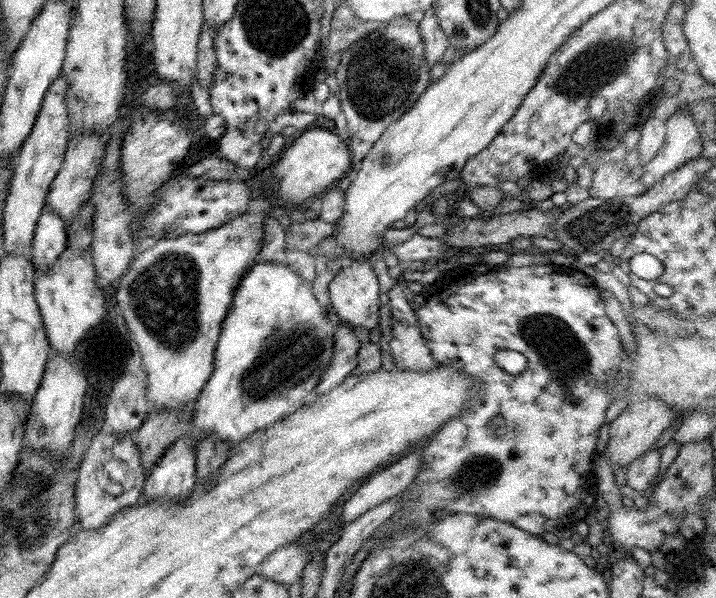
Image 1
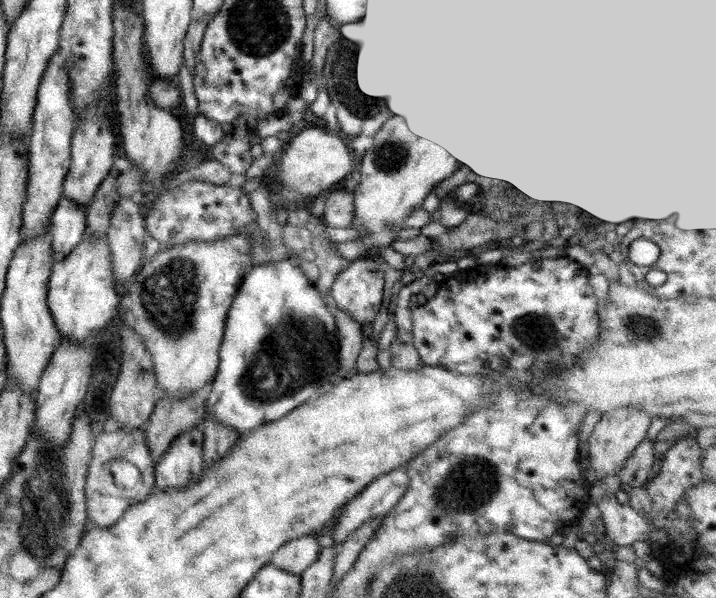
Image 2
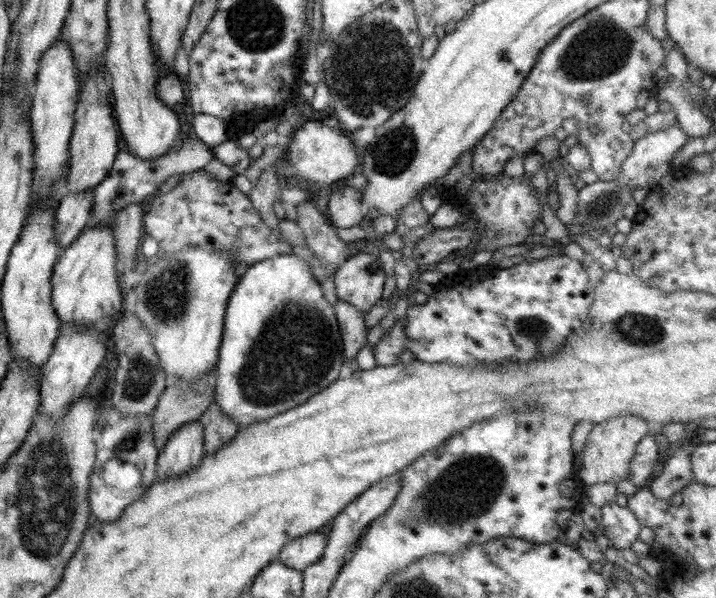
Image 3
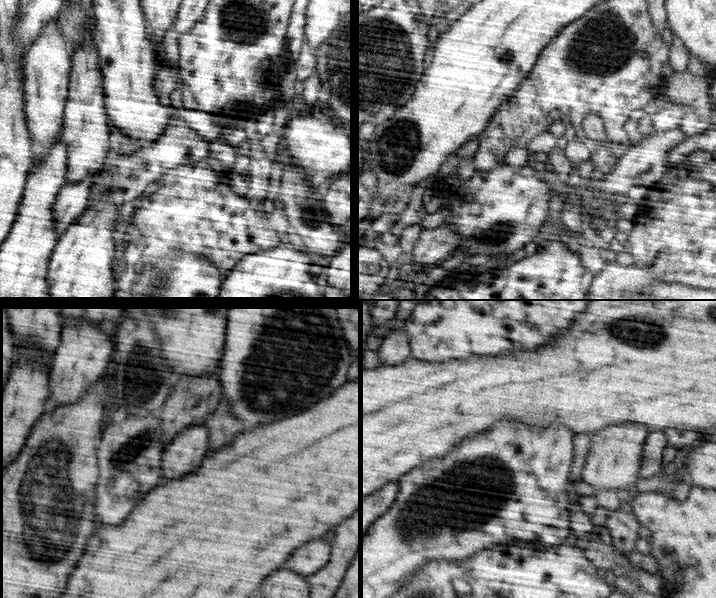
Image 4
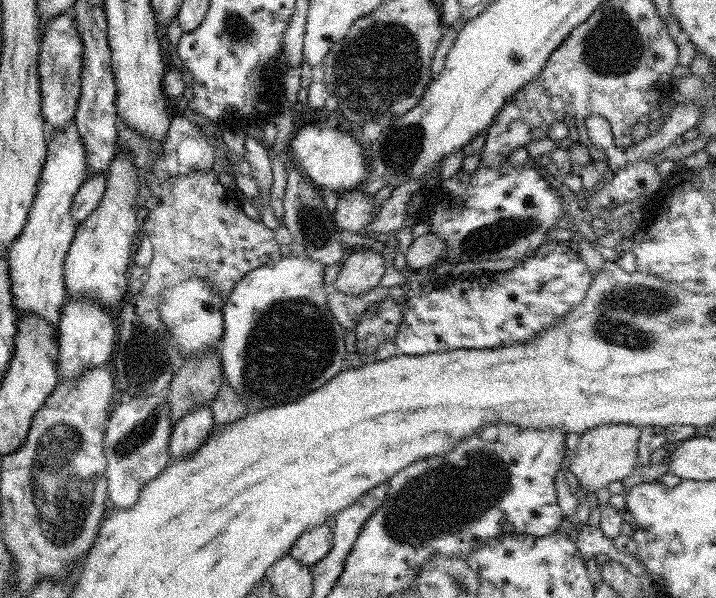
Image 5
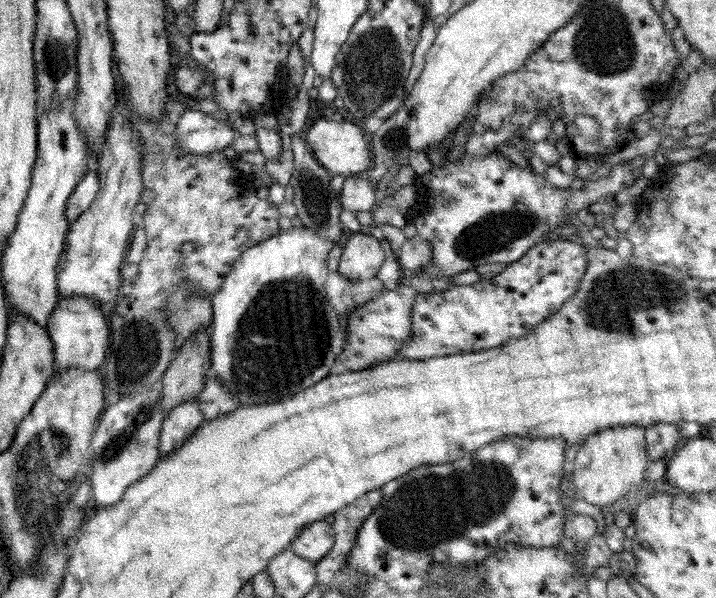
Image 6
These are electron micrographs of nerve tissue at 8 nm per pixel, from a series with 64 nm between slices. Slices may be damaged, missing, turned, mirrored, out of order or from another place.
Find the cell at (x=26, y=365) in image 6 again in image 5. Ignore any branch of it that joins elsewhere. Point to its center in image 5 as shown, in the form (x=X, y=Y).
(x=31, y=375)

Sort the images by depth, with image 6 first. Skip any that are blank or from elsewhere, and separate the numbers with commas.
6, 5, 4, 3, 2, 1

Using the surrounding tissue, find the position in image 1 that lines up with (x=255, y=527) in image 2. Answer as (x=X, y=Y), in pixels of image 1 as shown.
(x=248, y=533)

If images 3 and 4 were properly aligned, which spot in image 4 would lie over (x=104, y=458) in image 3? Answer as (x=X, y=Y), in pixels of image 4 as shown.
(x=106, y=468)

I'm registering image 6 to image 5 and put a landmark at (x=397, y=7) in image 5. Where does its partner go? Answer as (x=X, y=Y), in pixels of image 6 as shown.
(x=384, y=11)

